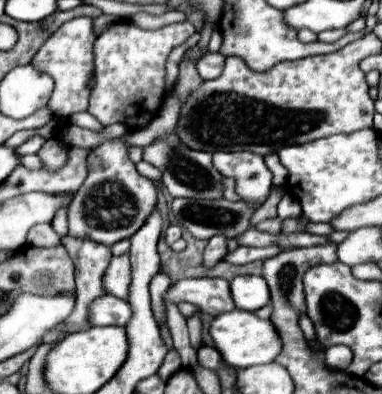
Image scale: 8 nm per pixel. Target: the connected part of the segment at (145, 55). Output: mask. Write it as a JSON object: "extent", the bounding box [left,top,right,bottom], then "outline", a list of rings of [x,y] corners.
{"extent":[88,20,196,130],"outline":[[[130,20],[116,22],[94,42],[94,64],[96,64],[96,86],[90,94],[88,112],[98,118],[104,126],[120,122],[130,130],[138,130],[150,124],[160,108],[164,94],[164,64],[170,50],[182,44],[196,32],[190,20],[162,26],[158,30],[142,30]]]}

